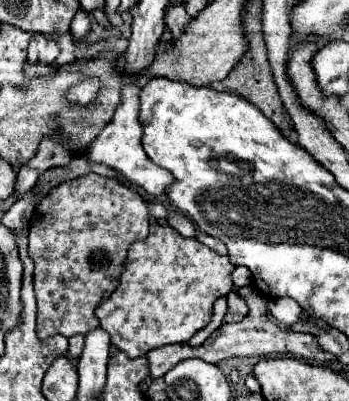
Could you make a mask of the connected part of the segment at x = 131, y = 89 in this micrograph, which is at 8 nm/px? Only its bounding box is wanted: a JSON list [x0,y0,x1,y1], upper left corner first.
[85,83,171,195]

